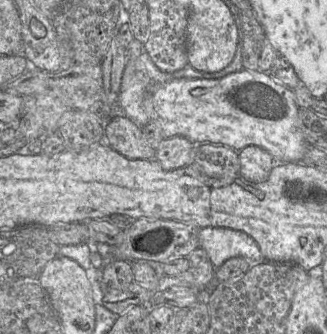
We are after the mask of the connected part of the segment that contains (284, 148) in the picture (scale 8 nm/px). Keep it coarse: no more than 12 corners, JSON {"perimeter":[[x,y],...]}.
{"perimeter":[[268,72],[176,79],[152,96],[164,139],[255,145],[308,143],[293,90]]}

